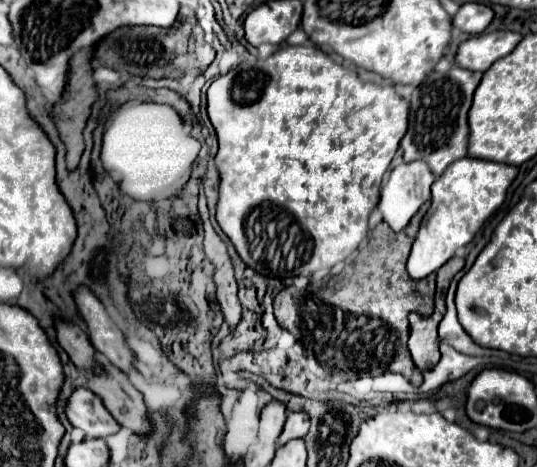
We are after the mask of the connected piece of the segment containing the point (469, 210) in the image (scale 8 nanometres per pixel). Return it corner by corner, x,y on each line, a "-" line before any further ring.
461,158
447,166
447,170
435,180
431,188
431,208
427,218
421,222
407,260
409,276
421,280
431,272
437,272
449,258
453,258
457,248
469,244
483,222
503,204
507,188
515,180
517,172
517,166
477,158

